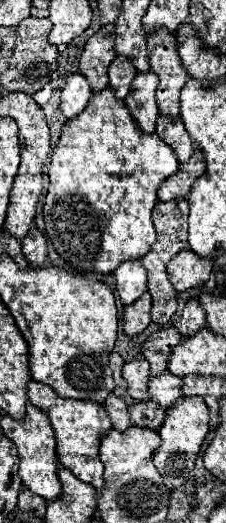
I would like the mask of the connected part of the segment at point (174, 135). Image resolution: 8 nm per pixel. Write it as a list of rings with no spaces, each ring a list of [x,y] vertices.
[[[159,117],[157,135],[173,149],[173,153],[177,155],[177,161],[181,165],[189,163],[195,149],[193,149],[193,141],[191,141],[181,117],[177,117],[177,121],[165,121],[165,117]]]

